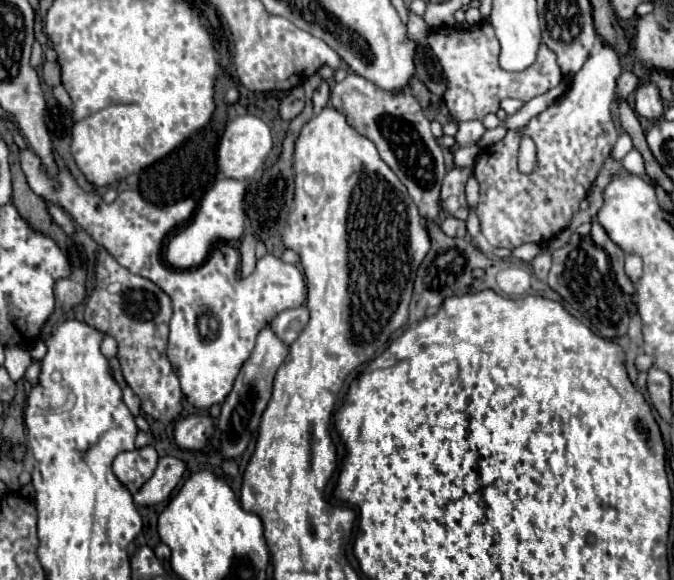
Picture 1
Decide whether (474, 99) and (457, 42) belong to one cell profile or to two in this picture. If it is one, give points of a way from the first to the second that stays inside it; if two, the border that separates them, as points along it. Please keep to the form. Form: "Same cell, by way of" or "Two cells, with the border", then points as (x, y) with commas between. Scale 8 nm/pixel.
Same cell, by way of (477, 99)

